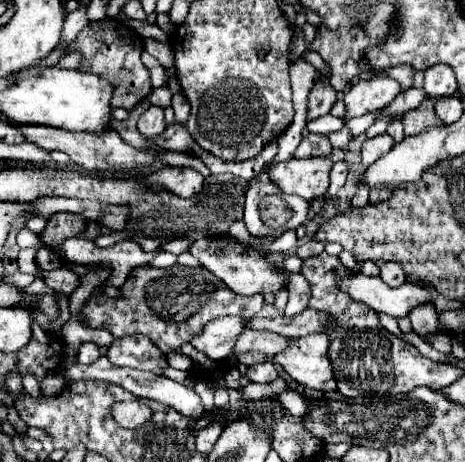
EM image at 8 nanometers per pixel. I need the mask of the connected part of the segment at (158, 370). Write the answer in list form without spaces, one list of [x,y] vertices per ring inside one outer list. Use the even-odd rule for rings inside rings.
[[[130,335],[130,337],[114,339],[112,365],[152,371],[156,375],[162,375],[162,369],[168,367],[168,361],[166,361],[166,355],[148,337]]]

